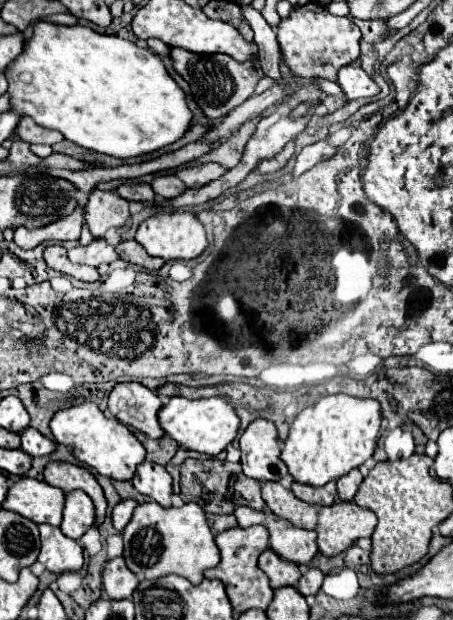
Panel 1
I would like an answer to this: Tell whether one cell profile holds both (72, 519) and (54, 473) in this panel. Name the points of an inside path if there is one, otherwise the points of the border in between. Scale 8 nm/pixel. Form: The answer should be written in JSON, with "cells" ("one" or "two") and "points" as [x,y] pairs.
{"cells":"two","points":[[66,495],[75,490],[82,490],[91,498],[96,512],[93,527]]}

